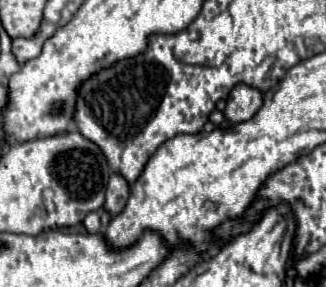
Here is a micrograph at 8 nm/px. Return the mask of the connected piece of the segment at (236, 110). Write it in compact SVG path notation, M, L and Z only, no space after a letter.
M240 83L238 87L234 87L234 91L228 97L226 109L224 109L224 117L230 123L242 123L254 117L254 113L262 107L262 93L250 85Z

